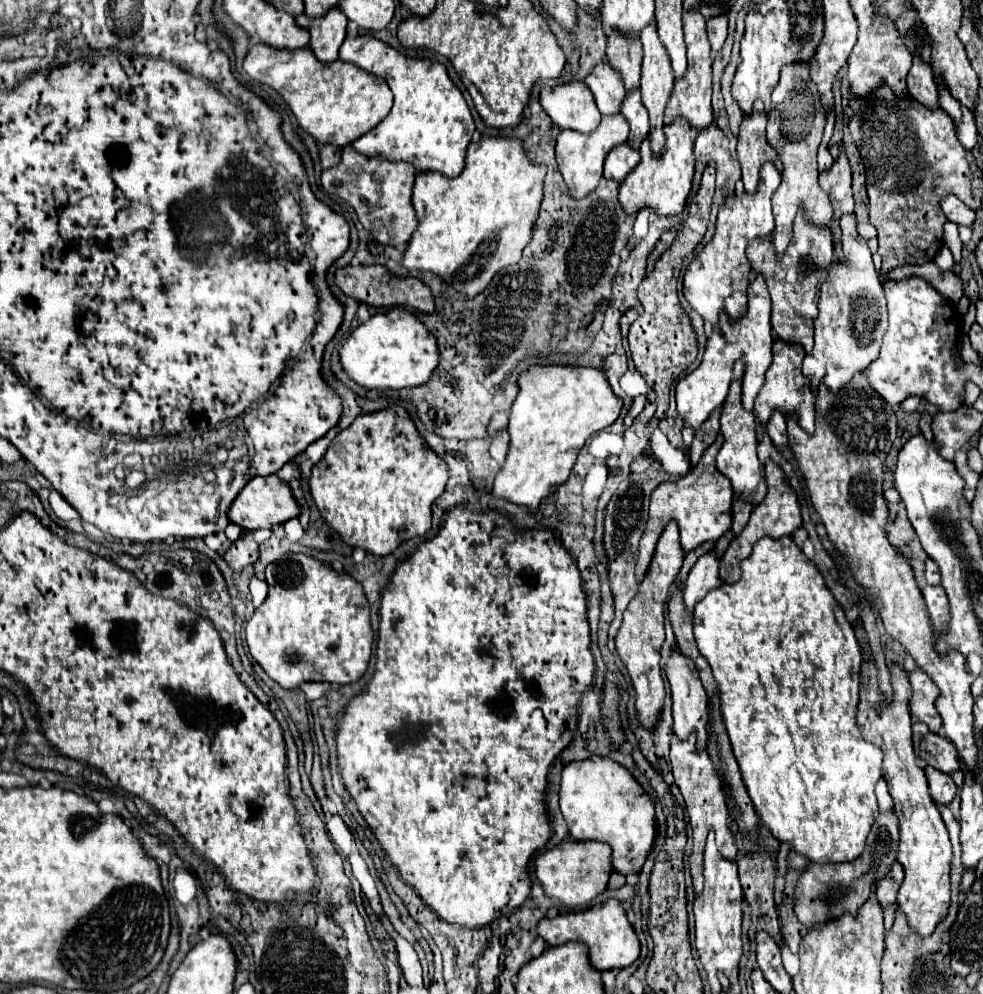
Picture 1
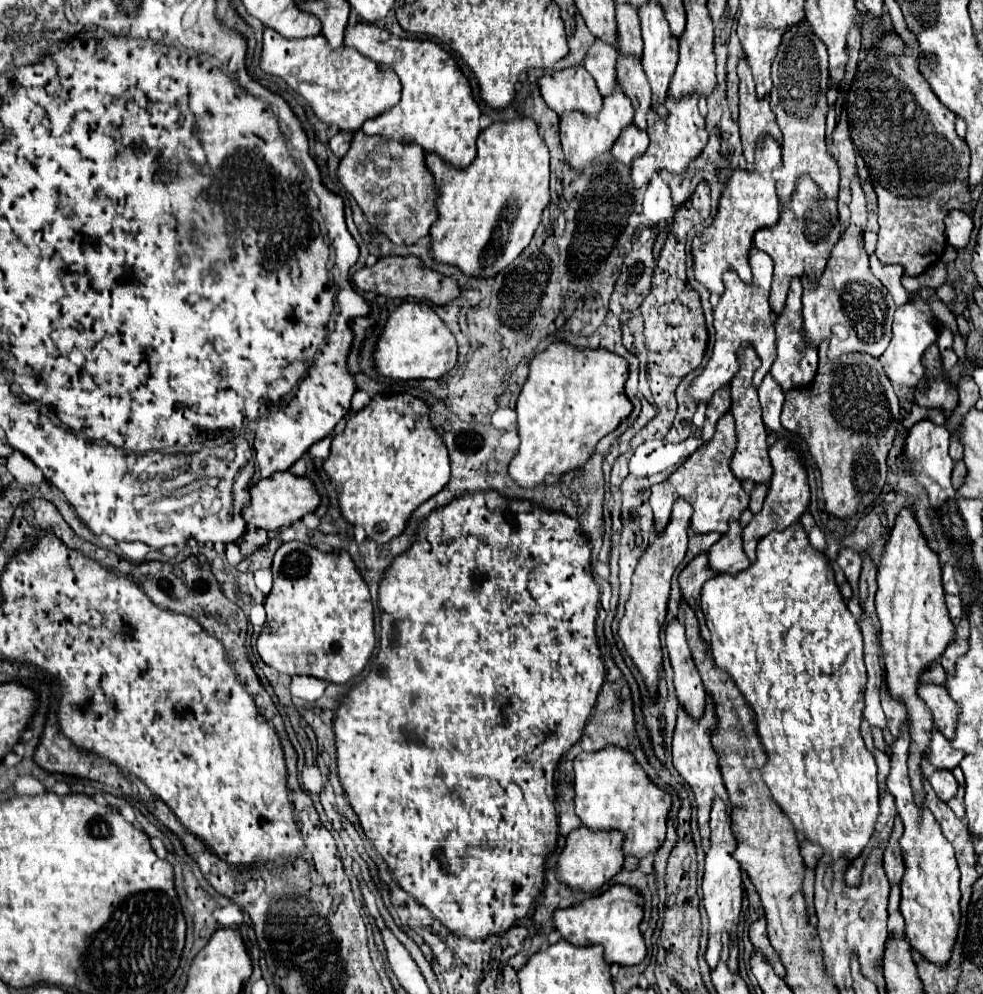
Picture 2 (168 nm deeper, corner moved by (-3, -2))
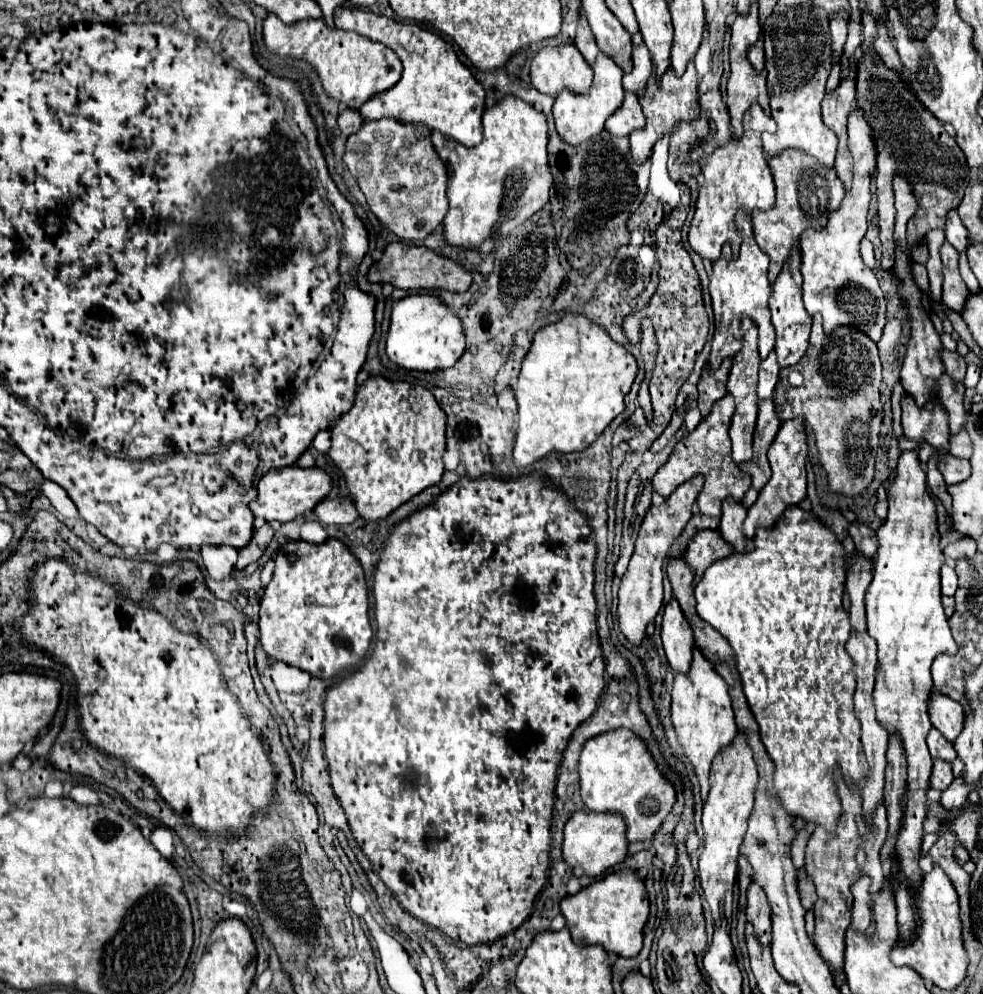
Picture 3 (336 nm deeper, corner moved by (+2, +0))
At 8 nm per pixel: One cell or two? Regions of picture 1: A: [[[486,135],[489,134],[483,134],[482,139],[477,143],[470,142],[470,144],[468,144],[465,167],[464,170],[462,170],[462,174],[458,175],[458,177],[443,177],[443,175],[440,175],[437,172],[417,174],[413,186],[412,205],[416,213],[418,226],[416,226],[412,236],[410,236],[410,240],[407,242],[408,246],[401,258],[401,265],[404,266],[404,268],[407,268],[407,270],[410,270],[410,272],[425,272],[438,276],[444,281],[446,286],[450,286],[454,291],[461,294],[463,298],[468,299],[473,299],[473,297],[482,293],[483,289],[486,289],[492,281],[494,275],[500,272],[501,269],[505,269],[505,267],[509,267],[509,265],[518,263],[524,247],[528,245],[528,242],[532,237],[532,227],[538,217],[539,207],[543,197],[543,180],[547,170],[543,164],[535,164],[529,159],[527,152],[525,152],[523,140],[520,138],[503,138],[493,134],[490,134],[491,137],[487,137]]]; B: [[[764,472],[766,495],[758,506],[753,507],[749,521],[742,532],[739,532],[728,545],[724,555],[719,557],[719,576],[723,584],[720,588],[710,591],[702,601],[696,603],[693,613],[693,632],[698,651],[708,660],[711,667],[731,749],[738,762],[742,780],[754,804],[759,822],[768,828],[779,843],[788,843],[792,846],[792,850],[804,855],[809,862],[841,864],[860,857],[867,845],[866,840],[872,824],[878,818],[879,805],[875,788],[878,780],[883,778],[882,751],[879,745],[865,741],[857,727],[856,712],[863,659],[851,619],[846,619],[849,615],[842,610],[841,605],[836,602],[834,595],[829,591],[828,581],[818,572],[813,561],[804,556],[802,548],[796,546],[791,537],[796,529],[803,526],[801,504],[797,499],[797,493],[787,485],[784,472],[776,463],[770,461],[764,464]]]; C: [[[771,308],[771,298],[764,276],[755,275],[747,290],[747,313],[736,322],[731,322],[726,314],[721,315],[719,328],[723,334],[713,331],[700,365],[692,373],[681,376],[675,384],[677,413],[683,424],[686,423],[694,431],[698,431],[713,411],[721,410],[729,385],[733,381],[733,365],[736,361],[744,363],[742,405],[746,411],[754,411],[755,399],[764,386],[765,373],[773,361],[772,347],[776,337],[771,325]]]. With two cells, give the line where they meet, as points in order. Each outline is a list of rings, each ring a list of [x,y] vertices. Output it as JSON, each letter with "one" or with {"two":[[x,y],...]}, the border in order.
{"A":"one","B":{"two":[[790,536],[759,539],[749,555],[738,564],[739,574],[730,583],[723,584]]},"C":"one"}

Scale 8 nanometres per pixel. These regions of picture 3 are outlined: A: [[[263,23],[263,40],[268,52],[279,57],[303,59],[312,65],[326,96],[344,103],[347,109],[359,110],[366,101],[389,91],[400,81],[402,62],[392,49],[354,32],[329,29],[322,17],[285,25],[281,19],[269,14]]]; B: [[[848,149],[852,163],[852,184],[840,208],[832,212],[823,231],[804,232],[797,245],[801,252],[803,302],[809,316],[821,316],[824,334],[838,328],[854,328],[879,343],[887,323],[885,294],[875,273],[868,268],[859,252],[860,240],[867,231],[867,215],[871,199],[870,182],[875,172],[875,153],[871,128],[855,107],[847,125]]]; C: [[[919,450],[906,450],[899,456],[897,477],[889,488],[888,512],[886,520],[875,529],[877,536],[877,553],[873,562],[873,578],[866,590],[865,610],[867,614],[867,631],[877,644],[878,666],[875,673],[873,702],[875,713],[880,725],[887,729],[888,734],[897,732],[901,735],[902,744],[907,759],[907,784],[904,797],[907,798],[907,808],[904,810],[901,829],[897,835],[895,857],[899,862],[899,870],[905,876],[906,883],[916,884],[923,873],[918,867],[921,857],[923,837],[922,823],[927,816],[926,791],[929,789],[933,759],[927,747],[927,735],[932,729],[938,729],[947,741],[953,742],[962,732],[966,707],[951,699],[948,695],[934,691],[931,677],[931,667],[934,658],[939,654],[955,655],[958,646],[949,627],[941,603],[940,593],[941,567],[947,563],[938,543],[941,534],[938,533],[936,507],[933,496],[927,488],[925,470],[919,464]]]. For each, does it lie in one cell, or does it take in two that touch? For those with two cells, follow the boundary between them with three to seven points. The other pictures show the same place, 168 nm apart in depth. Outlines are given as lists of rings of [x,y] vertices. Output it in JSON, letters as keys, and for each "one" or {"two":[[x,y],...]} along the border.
{"A":"one","B":"one","C":{"two":[[934,691],[927,700],[928,720],[932,725]]}}

